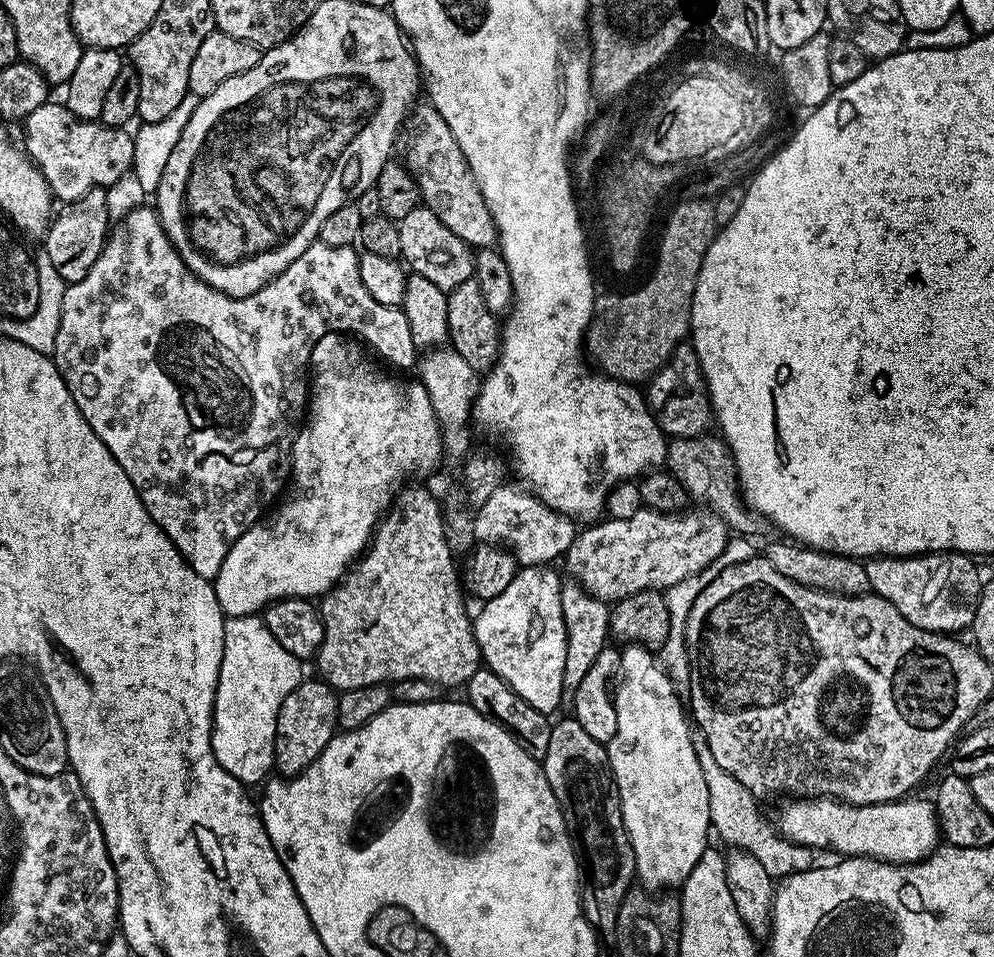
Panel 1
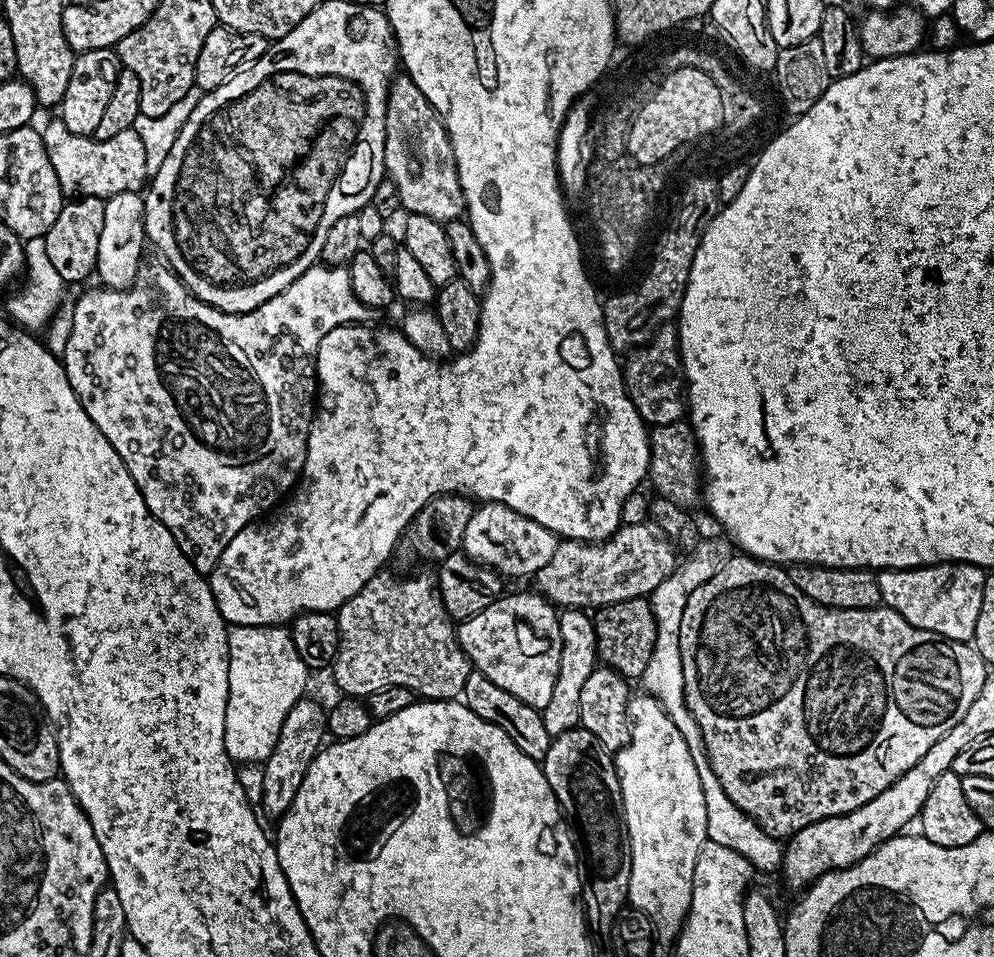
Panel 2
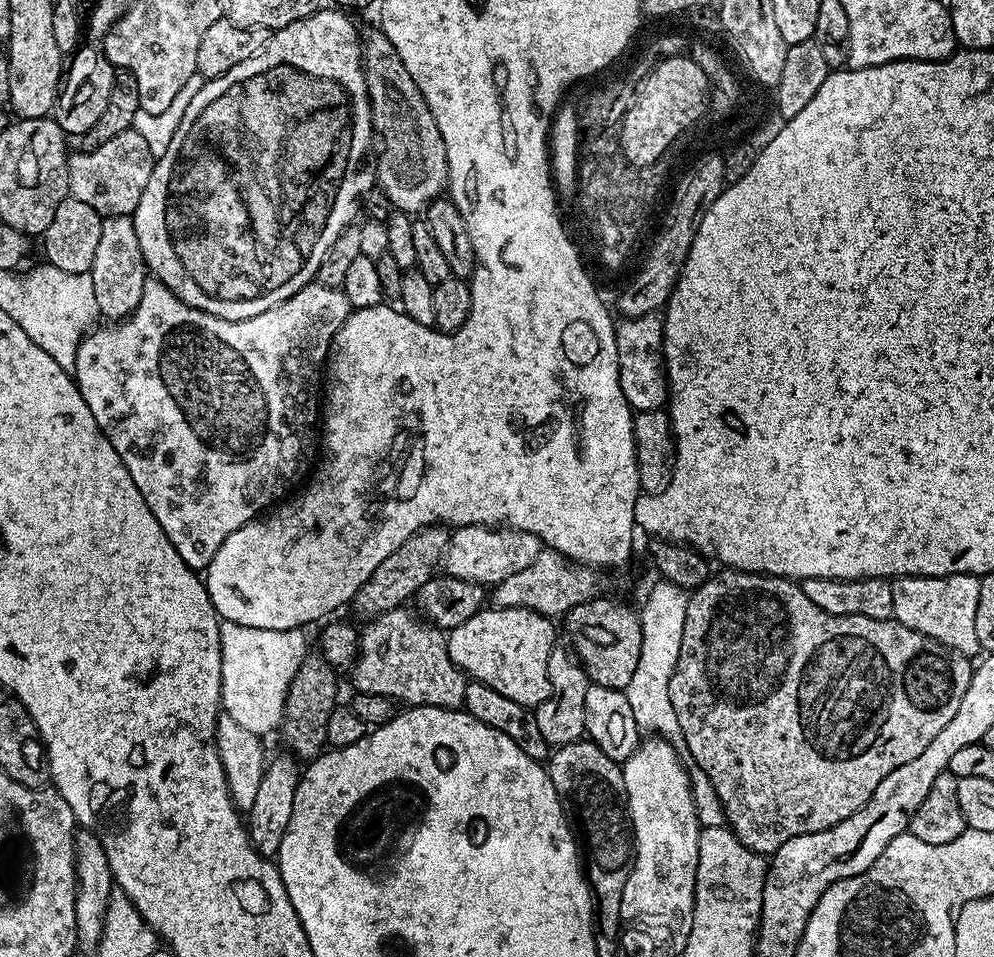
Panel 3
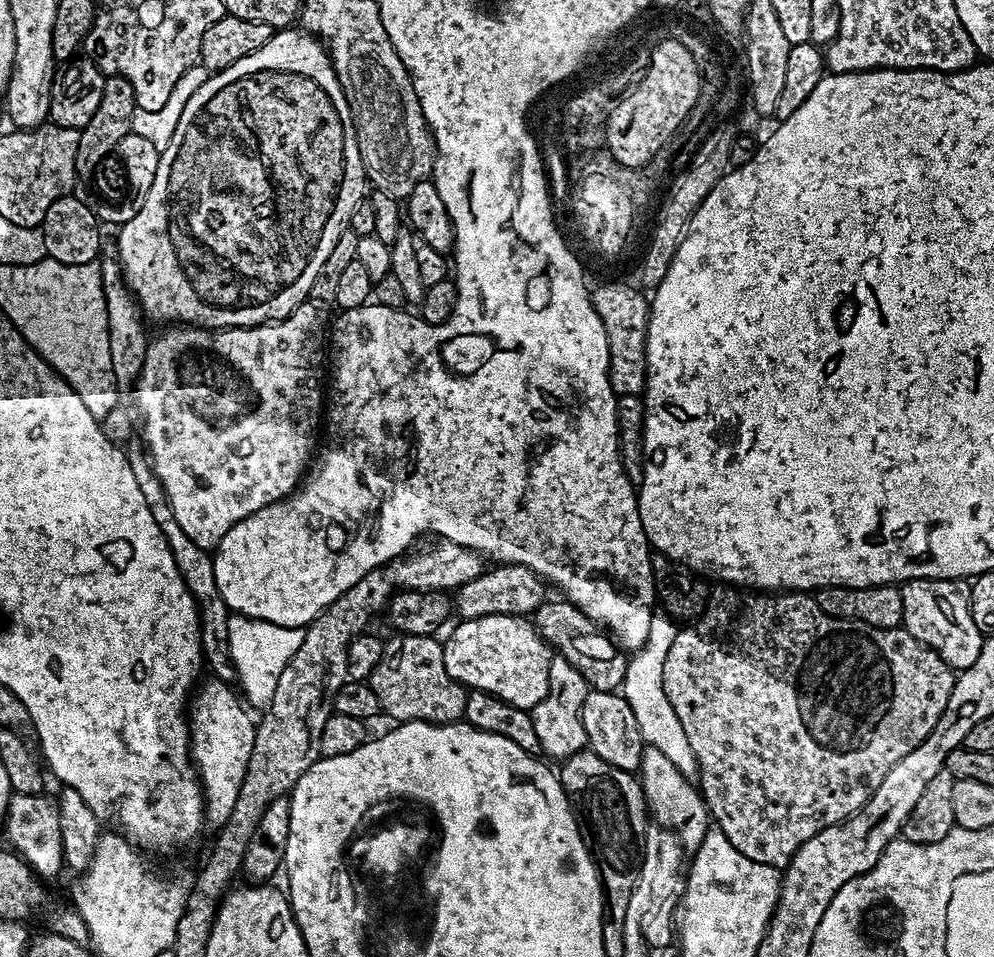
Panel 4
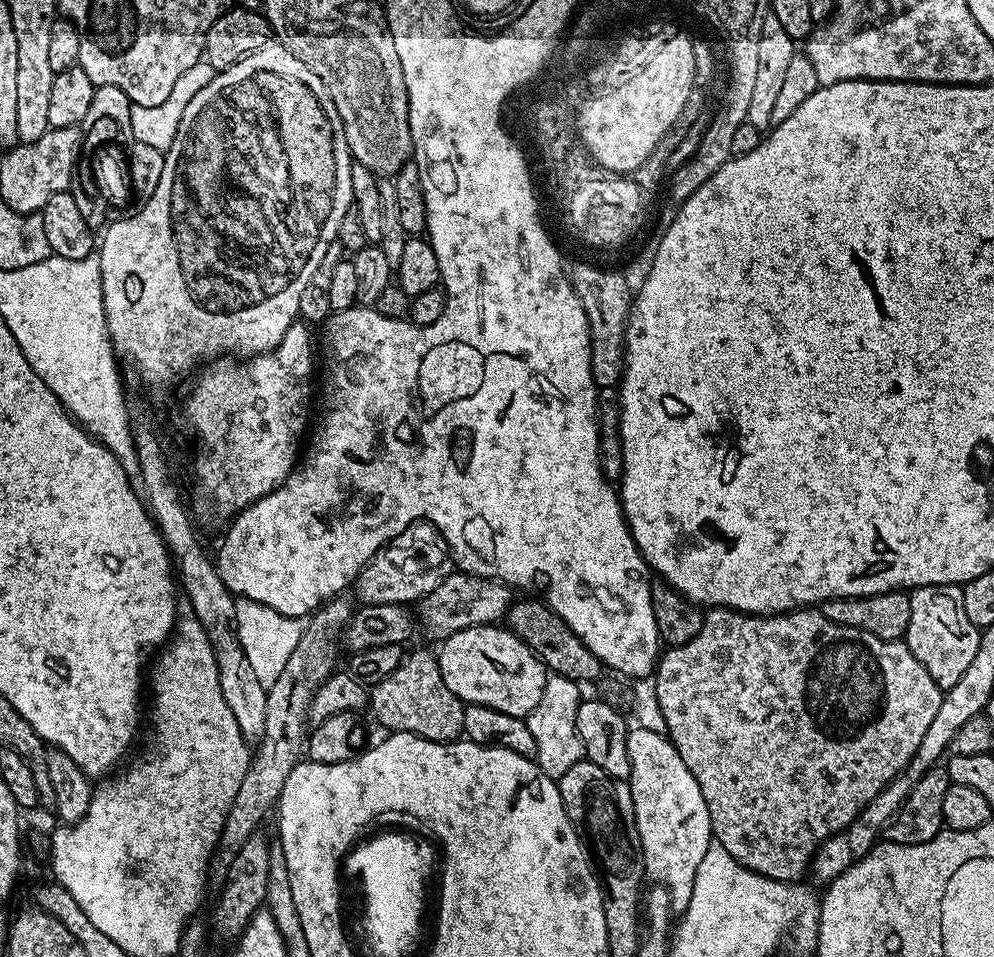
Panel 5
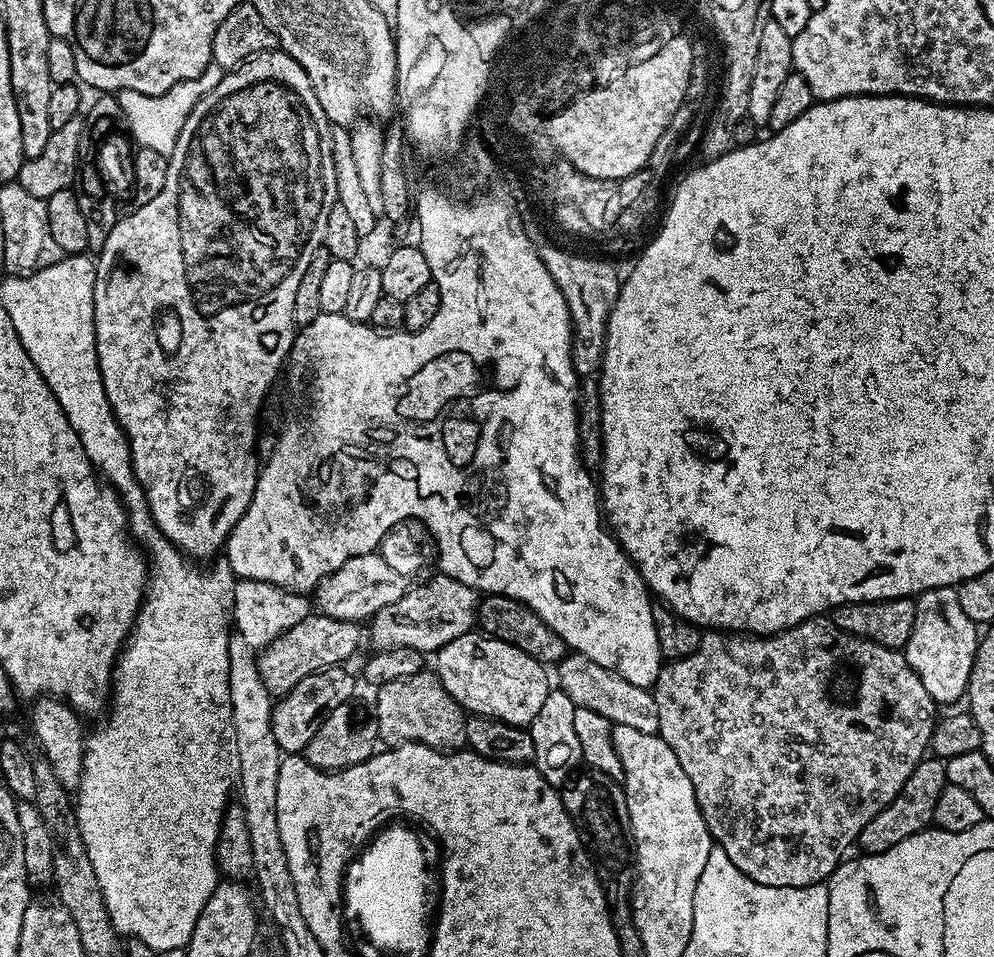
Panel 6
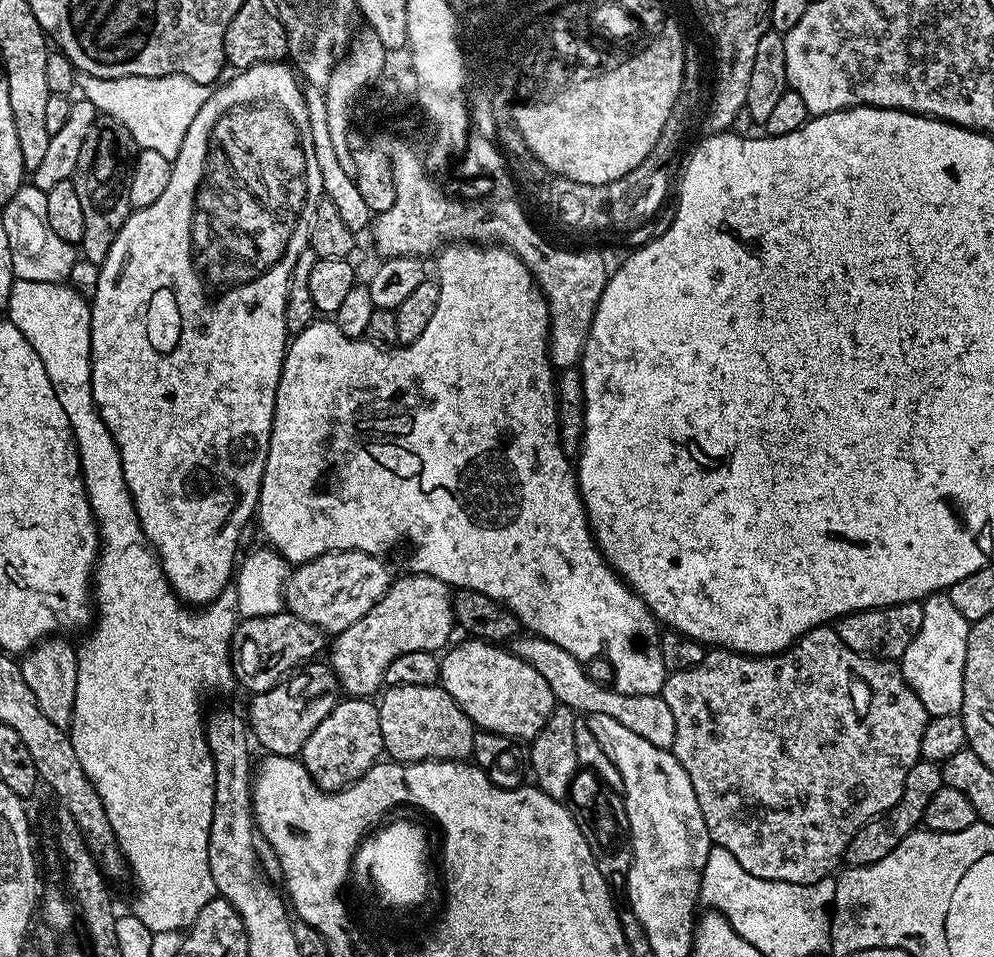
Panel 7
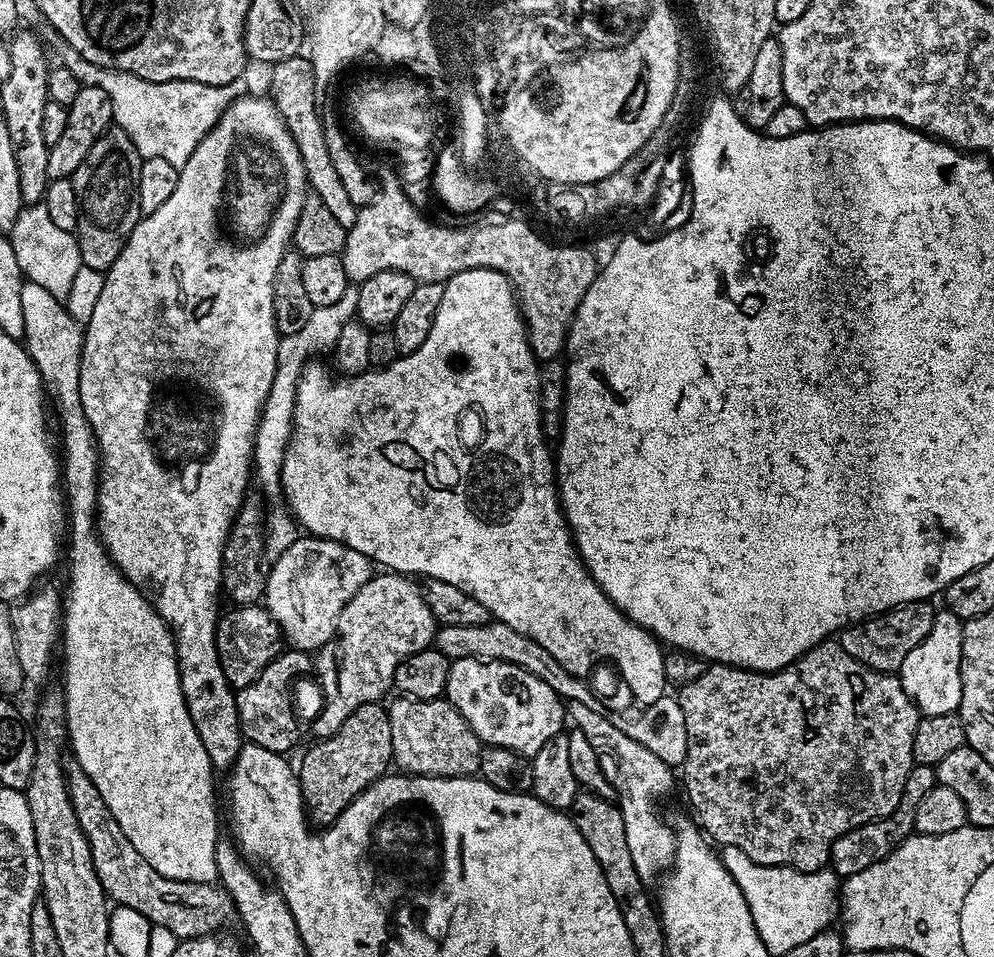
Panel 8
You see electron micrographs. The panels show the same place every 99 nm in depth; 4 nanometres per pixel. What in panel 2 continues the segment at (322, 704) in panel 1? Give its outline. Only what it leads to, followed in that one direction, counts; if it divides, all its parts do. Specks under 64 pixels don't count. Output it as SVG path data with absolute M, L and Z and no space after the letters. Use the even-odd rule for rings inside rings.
M305 698L299 700L286 714L282 722L282 730L278 734L278 742L274 742L274 750L270 758L263 761L264 777L262 778L262 798L259 807L264 808L265 817L279 818L286 810L292 808L294 794L298 794L298 786L302 786L302 778L306 778L306 770L310 770L310 762L314 762L326 740L328 718L325 705L318 701Z

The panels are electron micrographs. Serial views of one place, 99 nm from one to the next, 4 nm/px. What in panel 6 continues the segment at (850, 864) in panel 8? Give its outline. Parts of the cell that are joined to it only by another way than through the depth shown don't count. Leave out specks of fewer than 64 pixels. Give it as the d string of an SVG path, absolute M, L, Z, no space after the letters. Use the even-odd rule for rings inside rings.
M925 758L914 766L910 778L906 778L906 786L902 786L900 795L886 806L873 820L862 826L858 837L858 848L861 853L873 856L890 850L890 846L898 846L898 842L906 842L914 834L923 832L932 824L934 805L938 802L938 794L942 794L945 784L948 783L945 761L939 758Z

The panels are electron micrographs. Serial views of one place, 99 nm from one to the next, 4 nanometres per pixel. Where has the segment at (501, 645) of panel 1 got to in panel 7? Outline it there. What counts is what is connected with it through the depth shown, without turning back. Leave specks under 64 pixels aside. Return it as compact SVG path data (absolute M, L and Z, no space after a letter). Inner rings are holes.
M464 638L461 644L454 644L439 657L439 687L448 691L477 729L510 736L517 742L535 738L558 704L556 695L546 686L546 678L510 650L487 640Z

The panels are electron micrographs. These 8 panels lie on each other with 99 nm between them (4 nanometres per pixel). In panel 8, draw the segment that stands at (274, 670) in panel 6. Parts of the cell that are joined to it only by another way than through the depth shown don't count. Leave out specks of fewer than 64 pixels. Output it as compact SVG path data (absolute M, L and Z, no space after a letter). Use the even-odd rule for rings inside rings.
M245 604L231 609L233 612L225 611L216 622L216 649L222 670L226 678L232 683L233 689L239 690L250 686L270 662L279 656L285 647L284 632L274 622L272 613L263 606L256 604Z

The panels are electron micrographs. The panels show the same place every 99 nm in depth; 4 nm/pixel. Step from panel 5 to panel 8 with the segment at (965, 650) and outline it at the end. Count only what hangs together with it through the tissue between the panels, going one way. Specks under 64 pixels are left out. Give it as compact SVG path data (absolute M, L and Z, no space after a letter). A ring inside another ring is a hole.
M950 611L936 612L934 622L930 626L930 634L906 654L899 670L902 690L916 704L921 714L933 716L934 714L959 713L962 702L962 634L964 621Z

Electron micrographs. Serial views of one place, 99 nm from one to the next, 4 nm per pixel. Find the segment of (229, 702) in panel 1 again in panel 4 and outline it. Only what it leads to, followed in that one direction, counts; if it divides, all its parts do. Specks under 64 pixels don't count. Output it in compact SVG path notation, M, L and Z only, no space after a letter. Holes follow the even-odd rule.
M229 615L228 653L232 665L236 667L236 680L241 688L239 691L253 709L263 709L272 701L278 678L282 678L282 670L286 670L286 662L298 654L298 646L302 646L303 637L304 628L278 626L274 622L255 620L249 616Z

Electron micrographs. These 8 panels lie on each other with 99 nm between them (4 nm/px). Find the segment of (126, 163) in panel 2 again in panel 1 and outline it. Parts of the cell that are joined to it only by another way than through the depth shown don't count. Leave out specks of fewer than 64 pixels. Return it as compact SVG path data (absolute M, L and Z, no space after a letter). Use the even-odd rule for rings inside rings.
M63 103L38 106L34 114L22 121L22 128L23 147L52 187L57 201L77 200L91 188L106 189L130 172L134 158L133 133L124 128L107 128L91 120L79 120Z

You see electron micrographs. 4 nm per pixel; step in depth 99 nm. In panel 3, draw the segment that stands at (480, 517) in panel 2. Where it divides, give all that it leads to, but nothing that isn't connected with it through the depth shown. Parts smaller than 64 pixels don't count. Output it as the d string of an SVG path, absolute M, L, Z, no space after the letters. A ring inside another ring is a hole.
M471 524L465 528L456 528L448 537L444 550L442 568L447 575L462 578L466 582L491 586L518 574L542 551L540 539L529 532L520 532L507 526L485 526Z

